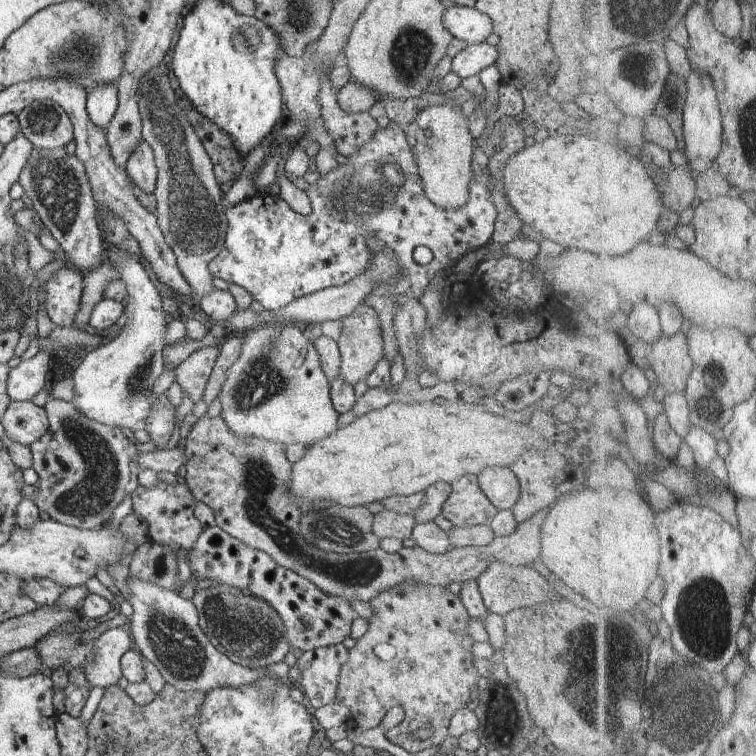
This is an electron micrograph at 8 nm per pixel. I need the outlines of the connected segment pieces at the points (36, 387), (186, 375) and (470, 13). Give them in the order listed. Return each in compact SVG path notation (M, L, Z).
M45 349L31 359L20 361L10 369L7 378L7 394L12 401L32 401L46 386L46 376L50 370L50 354Z
M221 345L198 349L173 369L175 381L181 386L183 392L190 396L194 404L201 399L220 348Z
M453 5L443 14L444 26L454 37L468 45L484 43L493 31L492 19L474 7Z

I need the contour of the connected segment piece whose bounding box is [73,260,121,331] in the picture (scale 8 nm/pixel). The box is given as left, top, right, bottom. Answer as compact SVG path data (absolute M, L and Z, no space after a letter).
M104 260L99 267L92 269L83 278L83 293L79 302L79 309L75 314L74 328L86 330L86 324L89 323L91 312L97 302L103 299L103 292L108 284L114 279L120 279L119 268L110 261Z

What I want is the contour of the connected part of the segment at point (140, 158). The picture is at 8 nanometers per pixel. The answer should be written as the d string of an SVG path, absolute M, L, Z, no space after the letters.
M144 138L127 160L126 171L134 184L153 194L157 183L157 166L155 154Z

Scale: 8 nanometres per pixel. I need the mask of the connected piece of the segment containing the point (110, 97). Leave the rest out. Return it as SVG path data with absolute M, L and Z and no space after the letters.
M98 85L87 94L87 111L92 122L106 130L117 111L116 85Z

